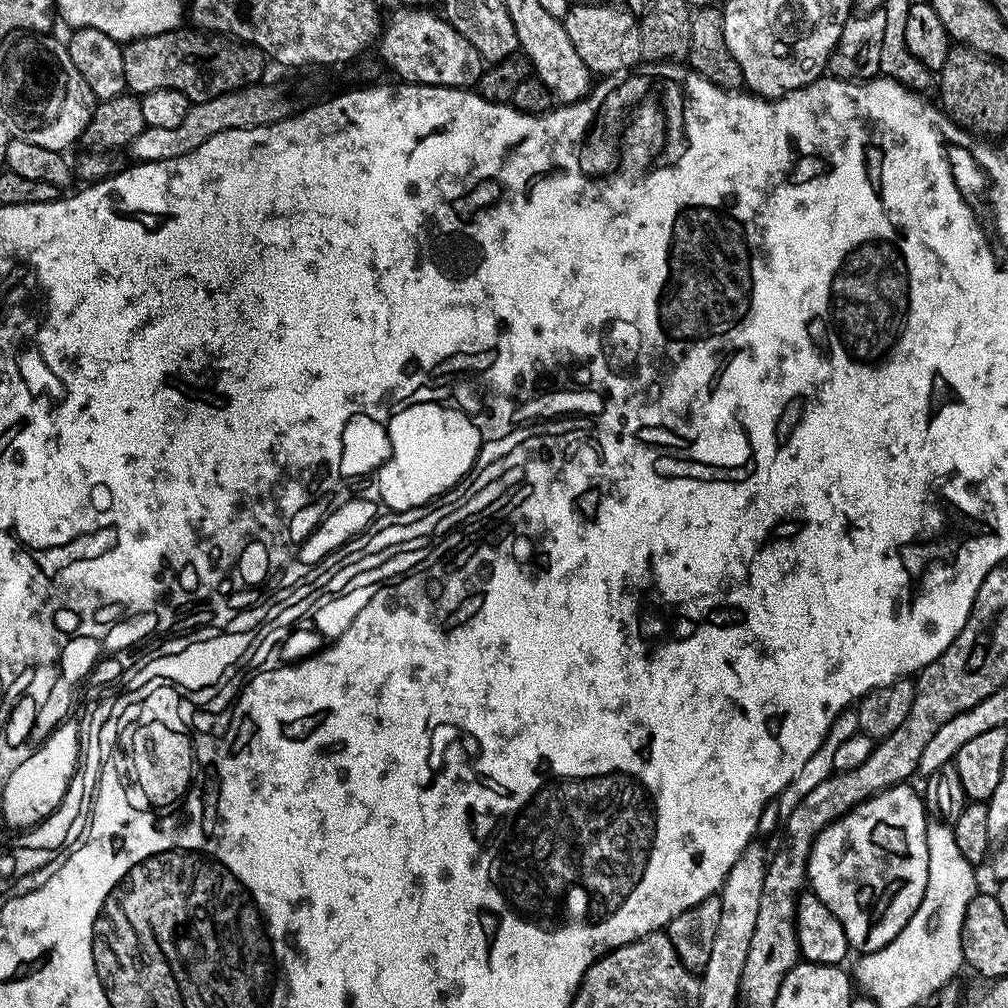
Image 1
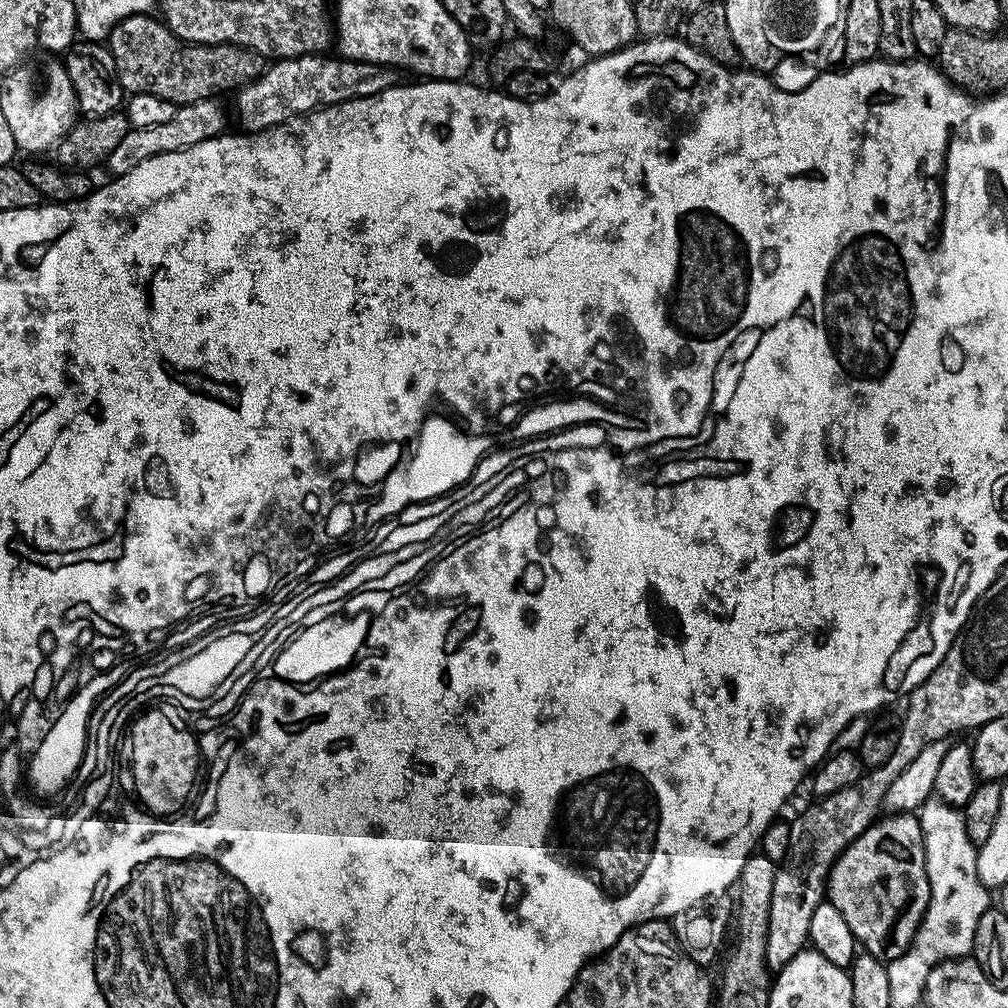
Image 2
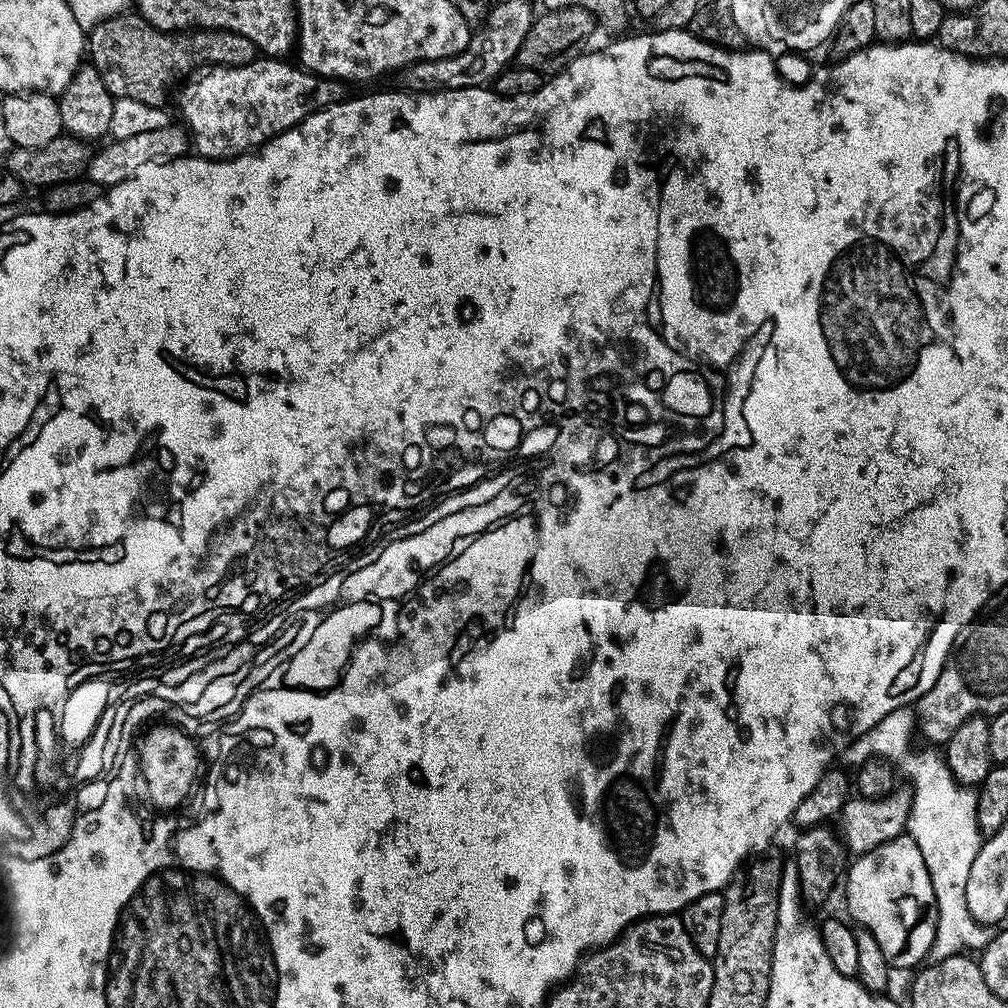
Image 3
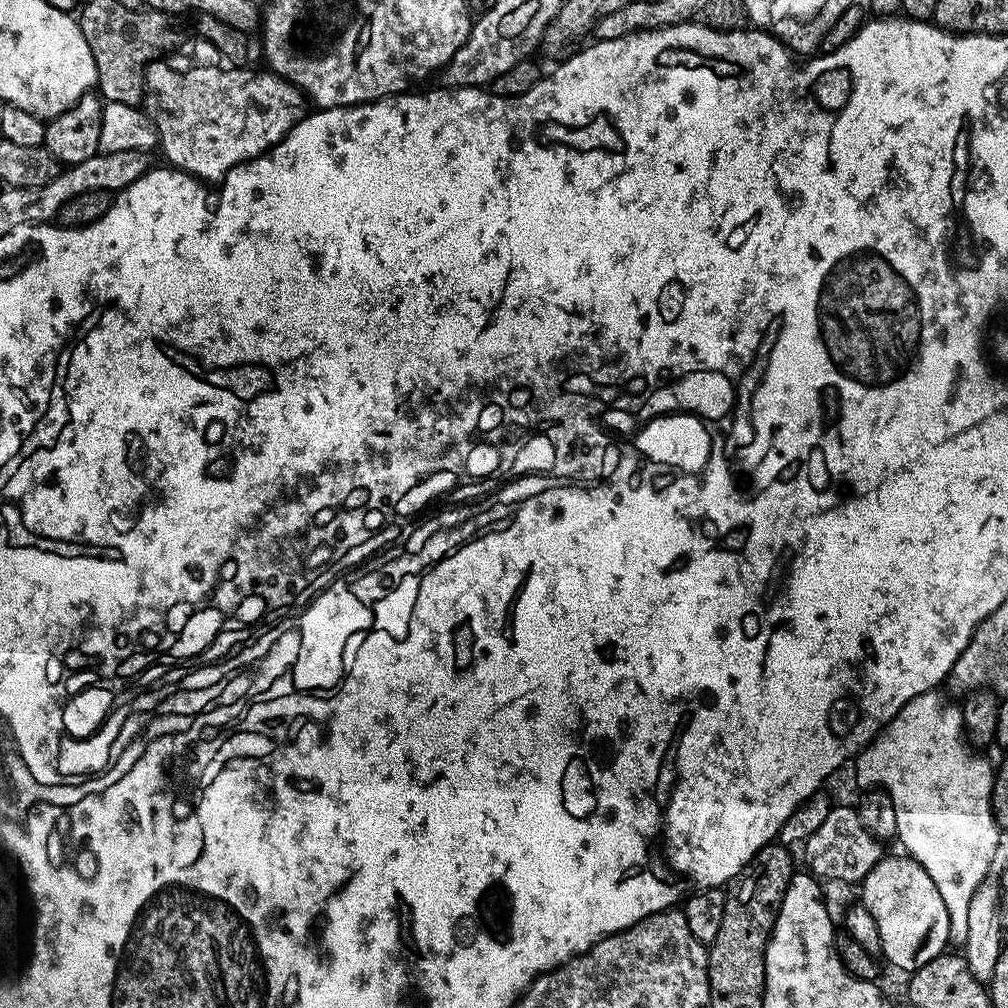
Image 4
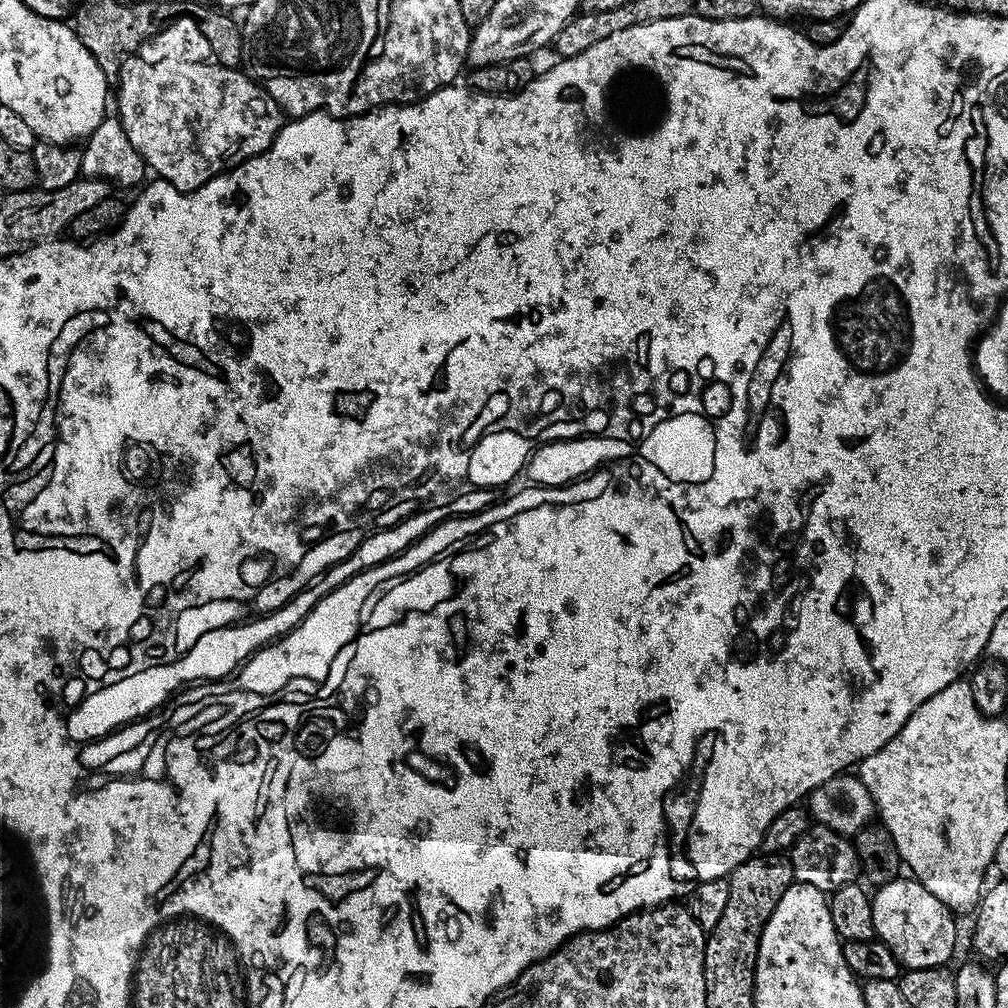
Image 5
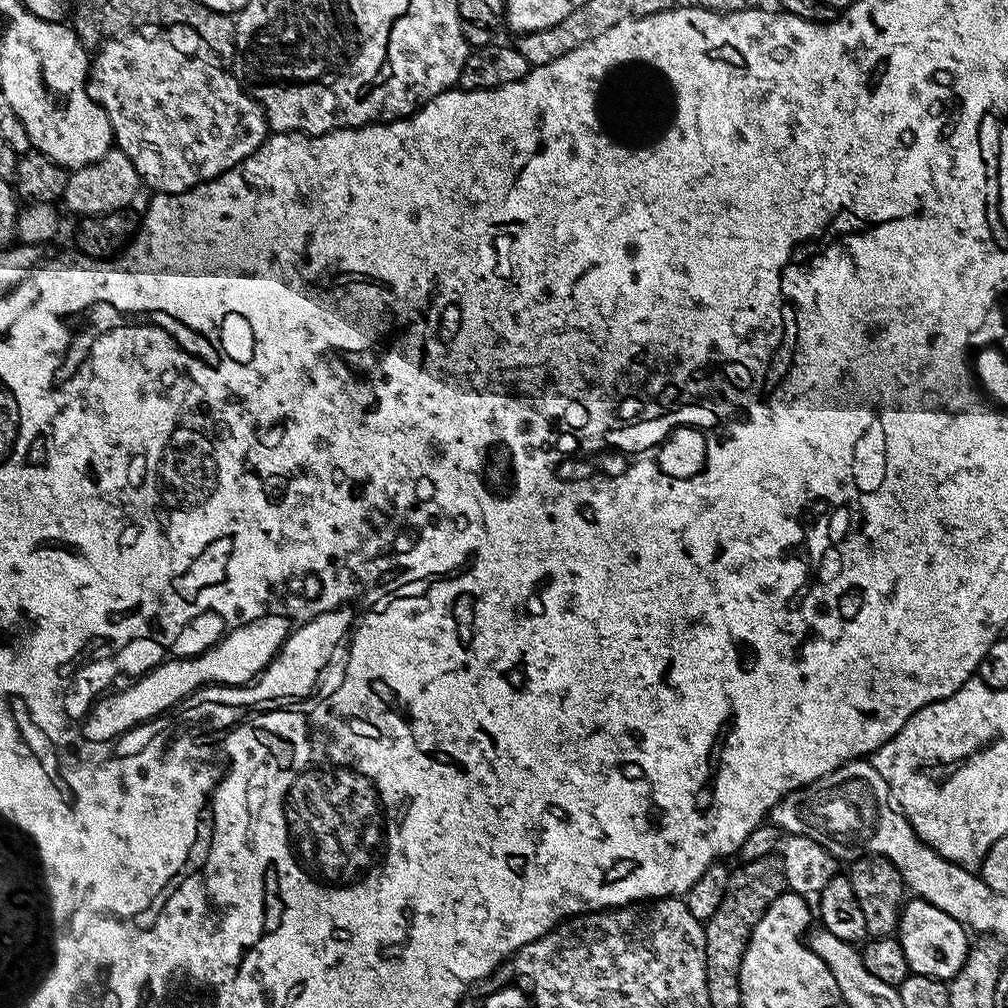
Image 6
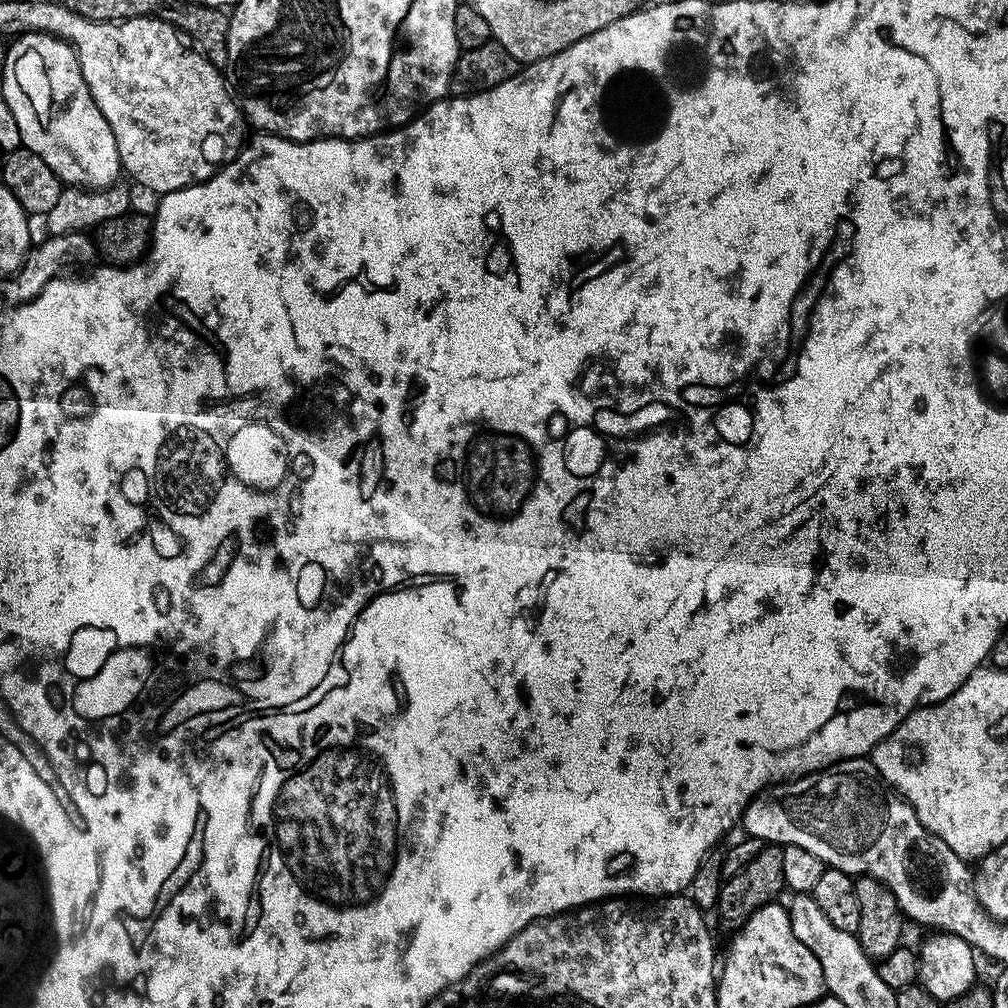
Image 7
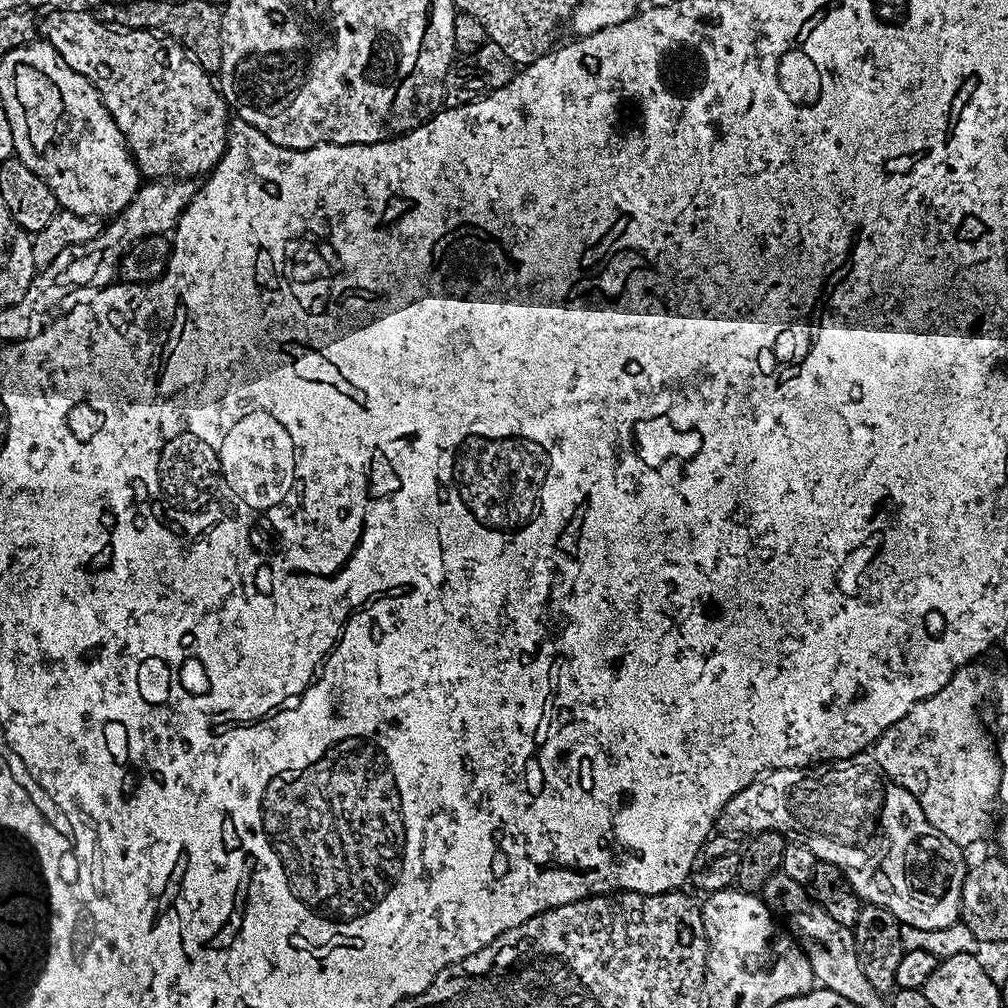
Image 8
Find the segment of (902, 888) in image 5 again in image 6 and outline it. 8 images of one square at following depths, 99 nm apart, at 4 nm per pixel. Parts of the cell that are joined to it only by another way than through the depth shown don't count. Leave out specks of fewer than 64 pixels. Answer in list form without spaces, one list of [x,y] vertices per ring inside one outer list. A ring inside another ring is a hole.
[[[912,898],[900,909],[898,939],[902,954],[906,954],[909,973],[917,976],[931,976],[933,980],[950,982],[962,970],[970,947],[969,933],[950,914],[938,910],[930,902]]]

